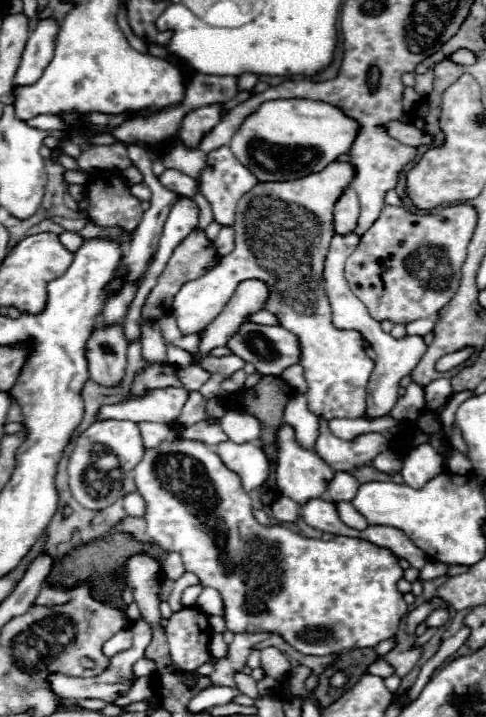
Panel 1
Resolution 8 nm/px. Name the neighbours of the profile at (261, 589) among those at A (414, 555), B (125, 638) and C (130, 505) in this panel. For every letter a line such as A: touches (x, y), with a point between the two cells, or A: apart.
A: touches (380, 547)
B: apart
C: touches (143, 500)

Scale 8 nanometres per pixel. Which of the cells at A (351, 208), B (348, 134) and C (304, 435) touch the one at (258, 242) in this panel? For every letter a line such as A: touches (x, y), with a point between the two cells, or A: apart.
A: touches (333, 207)
B: touches (315, 172)
C: touches (309, 407)

